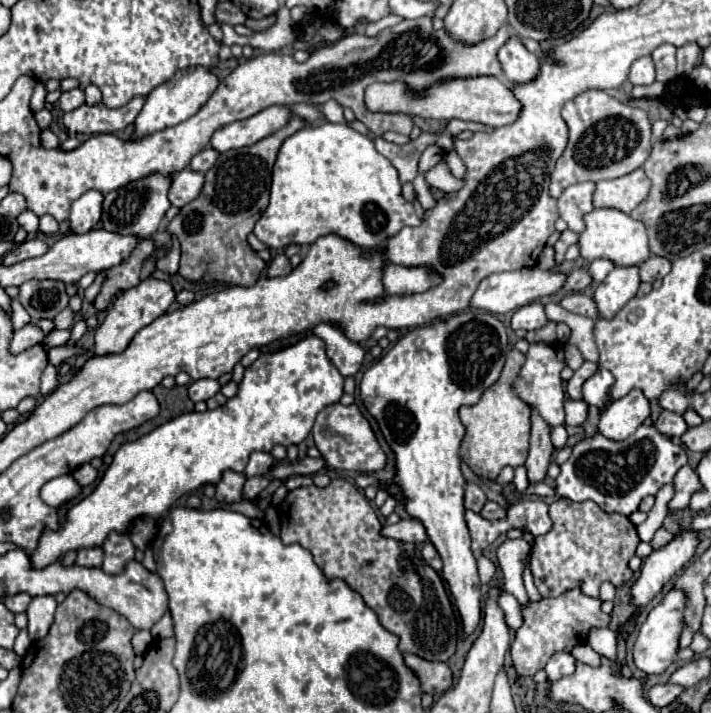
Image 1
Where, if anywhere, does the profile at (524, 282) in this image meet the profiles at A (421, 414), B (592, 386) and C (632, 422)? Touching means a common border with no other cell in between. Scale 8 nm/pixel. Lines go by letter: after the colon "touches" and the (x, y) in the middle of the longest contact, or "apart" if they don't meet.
A: touches (486, 311)
B: apart
C: apart

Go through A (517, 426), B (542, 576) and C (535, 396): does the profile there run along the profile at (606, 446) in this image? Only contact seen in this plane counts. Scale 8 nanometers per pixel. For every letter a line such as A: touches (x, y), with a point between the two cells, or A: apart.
A: apart
B: touches (595, 504)
C: apart

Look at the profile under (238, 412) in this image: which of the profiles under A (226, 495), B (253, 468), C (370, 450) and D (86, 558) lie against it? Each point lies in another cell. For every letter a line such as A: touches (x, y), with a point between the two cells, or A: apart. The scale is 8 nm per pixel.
A: touches (228, 470)
B: touches (250, 454)
C: touches (319, 412)
D: touches (89, 548)

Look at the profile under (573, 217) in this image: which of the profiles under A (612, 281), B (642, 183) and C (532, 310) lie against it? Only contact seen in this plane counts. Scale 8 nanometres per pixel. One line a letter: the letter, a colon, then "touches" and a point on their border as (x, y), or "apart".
A: apart
B: touches (592, 196)
C: apart

